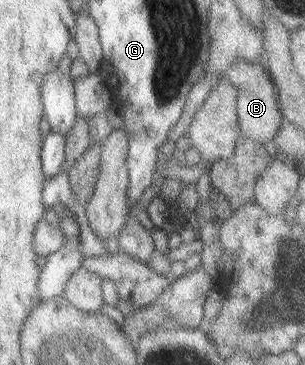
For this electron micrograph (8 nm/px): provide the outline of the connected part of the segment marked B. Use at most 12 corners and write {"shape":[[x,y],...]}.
{"shape":[[240,60],[224,78],[237,91],[239,138],[263,145],[282,117],[269,74]]}

